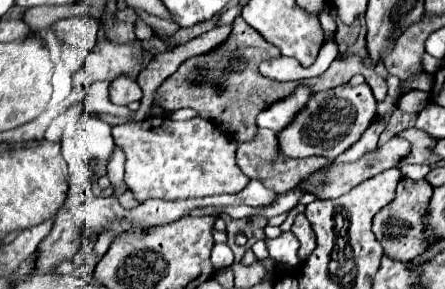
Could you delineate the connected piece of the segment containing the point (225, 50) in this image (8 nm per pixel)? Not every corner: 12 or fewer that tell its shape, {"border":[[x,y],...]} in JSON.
{"border":[[236,17],[216,49],[156,89],[166,111],[192,107],[236,141],[288,97],[258,65],[280,49]]}

